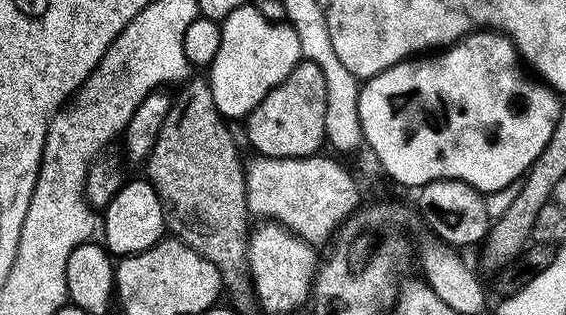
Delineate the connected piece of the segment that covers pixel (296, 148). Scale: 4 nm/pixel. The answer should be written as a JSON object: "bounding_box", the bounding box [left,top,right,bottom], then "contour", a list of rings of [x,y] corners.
{"bounding_box":[243,61,327,159],"contour":[[[302,61],[255,109],[245,116],[243,126],[258,156],[267,159],[306,159],[326,146],[327,81],[319,65]]]}

